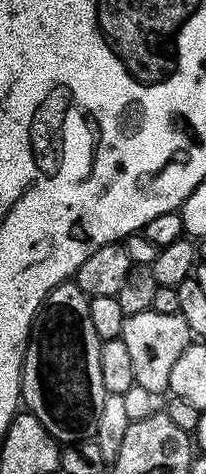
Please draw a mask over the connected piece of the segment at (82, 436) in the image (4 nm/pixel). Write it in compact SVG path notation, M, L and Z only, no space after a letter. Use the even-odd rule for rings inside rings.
M67 282L53 288L35 316L34 325L30 327L26 358L22 362L21 403L32 415L40 418L44 430L48 430L48 434L52 434L52 438L62 446L93 440L96 426L100 426L100 410L104 410L107 395L100 375L102 341L92 327L92 318L88 318L89 305L90 297L80 290L78 284Z

